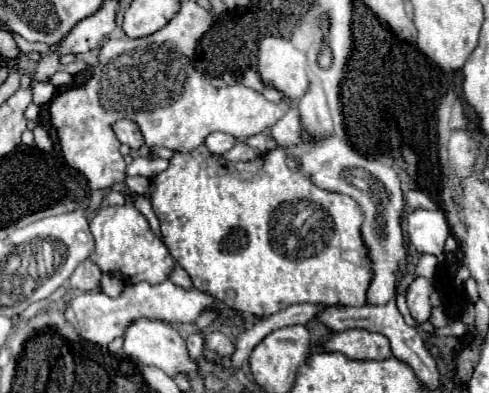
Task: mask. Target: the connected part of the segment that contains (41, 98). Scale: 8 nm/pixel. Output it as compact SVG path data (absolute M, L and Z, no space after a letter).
M32 81L31 85L33 102L38 106L49 103L57 91L57 87L51 83Z

